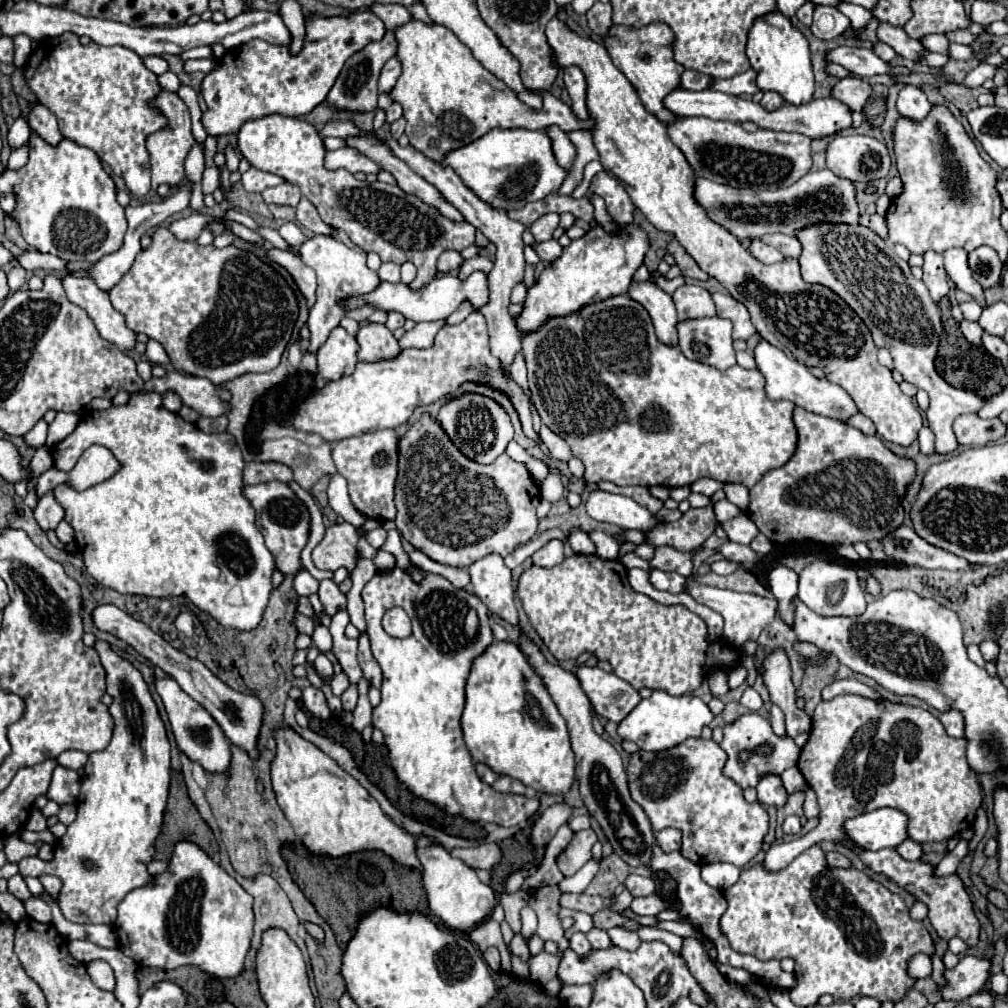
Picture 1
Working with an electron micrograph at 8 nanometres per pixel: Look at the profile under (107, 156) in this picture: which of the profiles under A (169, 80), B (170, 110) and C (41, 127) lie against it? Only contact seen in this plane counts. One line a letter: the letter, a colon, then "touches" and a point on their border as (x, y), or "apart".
A: touches (158, 83)
B: touches (153, 132)
C: touches (54, 116)

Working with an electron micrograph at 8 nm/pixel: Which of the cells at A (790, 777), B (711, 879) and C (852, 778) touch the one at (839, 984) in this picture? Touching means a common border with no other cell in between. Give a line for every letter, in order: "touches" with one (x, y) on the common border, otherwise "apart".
A: apart
B: touches (734, 883)
C: touches (790, 863)

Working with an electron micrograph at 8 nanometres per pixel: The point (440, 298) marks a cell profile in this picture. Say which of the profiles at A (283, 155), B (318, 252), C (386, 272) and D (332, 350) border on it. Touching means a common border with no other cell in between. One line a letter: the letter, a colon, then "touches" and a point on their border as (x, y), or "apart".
A: touches (423, 284)
B: touches (353, 296)
C: touches (390, 281)
D: apart

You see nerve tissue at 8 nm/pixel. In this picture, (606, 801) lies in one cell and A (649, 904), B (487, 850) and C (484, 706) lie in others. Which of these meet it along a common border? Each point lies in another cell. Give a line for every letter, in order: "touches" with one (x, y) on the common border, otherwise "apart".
A: apart
B: apart
C: touches (553, 703)

